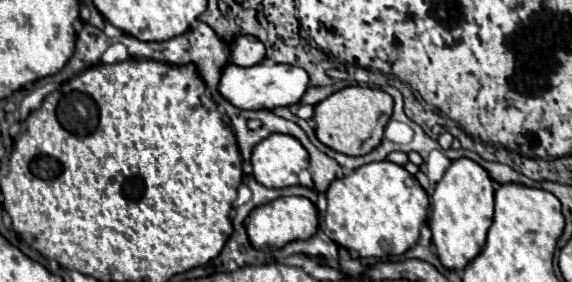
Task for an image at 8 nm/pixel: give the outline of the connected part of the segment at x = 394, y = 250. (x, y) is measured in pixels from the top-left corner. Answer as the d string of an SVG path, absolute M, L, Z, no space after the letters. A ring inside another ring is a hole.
M388 160L370 162L352 174L334 180L326 190L326 234L360 258L402 256L418 242L420 228L428 218L430 200L418 180L404 166Z

